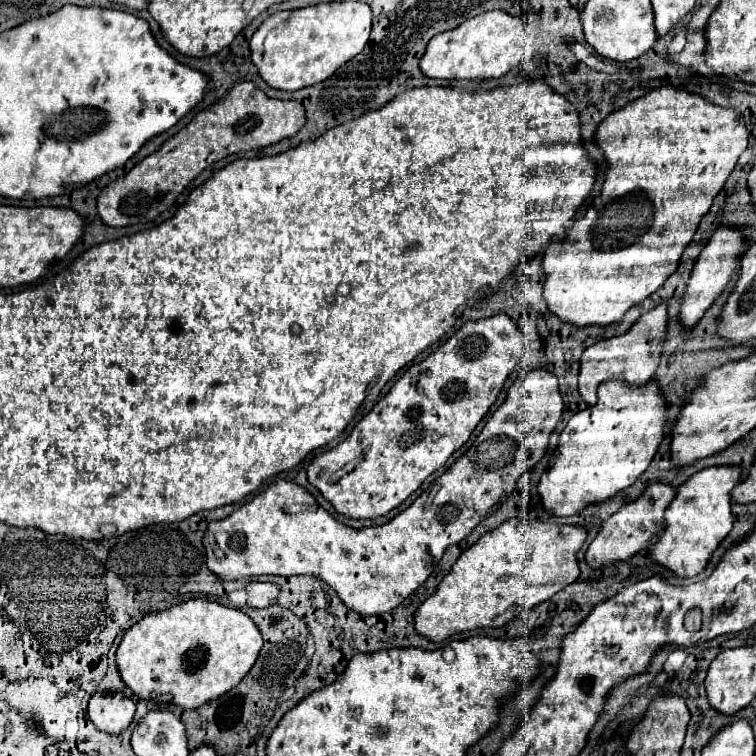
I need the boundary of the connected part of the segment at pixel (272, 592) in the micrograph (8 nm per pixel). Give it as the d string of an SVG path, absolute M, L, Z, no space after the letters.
M248 582L244 590L248 592L246 604L252 608L266 608L278 598L278 586L270 582Z

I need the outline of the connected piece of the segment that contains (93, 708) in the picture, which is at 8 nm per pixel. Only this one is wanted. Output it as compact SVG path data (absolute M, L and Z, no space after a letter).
M96 692L88 704L88 716L98 730L120 734L134 718L136 706L122 692Z

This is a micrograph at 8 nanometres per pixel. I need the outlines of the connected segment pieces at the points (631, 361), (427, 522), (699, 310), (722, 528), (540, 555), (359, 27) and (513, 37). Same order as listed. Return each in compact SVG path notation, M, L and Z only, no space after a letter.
M666 304L642 314L636 324L622 336L600 340L588 346L580 358L580 394L588 406L596 404L596 390L606 380L622 380L630 386L642 386L650 382L658 368L660 354L666 338Z
M534 368L518 376L508 388L504 404L490 416L474 444L438 478L438 492L434 494L430 510L416 510L414 502L382 526L354 530L338 522L332 514L318 506L318 502L306 488L288 480L276 480L266 486L260 494L256 494L250 502L236 508L228 518L208 524L208 530L204 534L206 564L222 580L310 574L334 588L350 610L356 610L360 614L390 612L426 582L426 578L434 572L436 564L440 562L444 550L464 540L472 532L472 528L490 514L492 506L496 506L502 496L508 496L514 490L518 476L536 466L536 462L546 452L548 438L562 416L562 408L564 402L558 390L558 380L552 372L544 368Z
M720 228L714 232L714 236L710 238L710 242L704 246L700 258L694 264L694 270L690 274L690 280L686 284L686 290L682 294L682 302L680 302L680 312L678 312L678 320L680 324L690 330L698 324L698 320L704 316L704 312L710 308L710 304L718 298L718 294L726 288L726 284L730 282L732 274L738 274L740 268L740 258L736 256L736 252L746 244L746 240L742 238L742 234L738 230L732 228Z
M714 466L690 476L676 490L676 498L666 510L666 528L662 530L662 536L658 536L658 540L650 546L650 558L680 578L700 574L706 568L712 552L732 530L730 492L738 482L740 468L736 466Z
M510 518L498 528L486 532L474 546L466 548L458 562L452 566L450 574L438 584L436 592L426 598L414 612L414 628L418 634L432 642L442 642L452 634L474 630L474 628L498 628L508 624L516 614L538 606L544 600L550 600L564 586L578 580L578 560L576 554L586 540L586 530L582 526L538 522L524 518Z
M330 2L306 6L300 10L286 10L268 16L260 28L254 32L250 40L250 60L258 68L260 78L276 90L296 92L306 86L314 86L326 78L330 78L342 64L362 52L368 42L372 28L372 10L362 2Z
M492 10L462 22L454 30L434 36L426 46L426 52L422 54L420 68L424 76L440 78L440 80L502 78L522 60L532 60L536 56L536 50L528 50L528 48L532 48L532 42L526 36L524 22L502 10Z

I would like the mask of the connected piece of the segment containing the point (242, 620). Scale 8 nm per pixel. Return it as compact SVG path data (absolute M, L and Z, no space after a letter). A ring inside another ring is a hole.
M188 600L136 622L122 638L116 662L122 680L140 698L150 698L152 692L172 694L174 704L194 710L232 690L254 666L260 650L262 636L244 612L218 602ZM202 654L212 656L212 672L196 672Z

